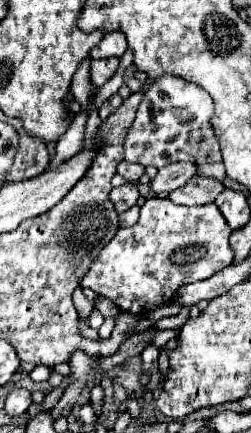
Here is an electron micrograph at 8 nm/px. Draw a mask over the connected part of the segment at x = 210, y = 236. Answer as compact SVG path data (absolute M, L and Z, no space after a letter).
M153 198L147 200L141 208L139 222L131 228L121 228L113 236L113 240L99 252L99 256L91 262L89 272L85 278L81 278L81 288L91 288L97 296L109 298L117 308L123 312L149 312L165 302L171 302L173 294L179 286L191 284L197 280L205 280L219 272L221 268L229 266L233 262L233 250L229 246L231 230L219 212L215 204L189 208L189 206L177 206L169 198Z

